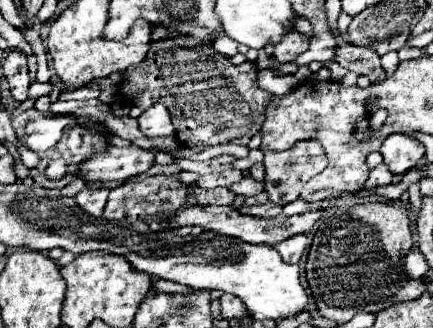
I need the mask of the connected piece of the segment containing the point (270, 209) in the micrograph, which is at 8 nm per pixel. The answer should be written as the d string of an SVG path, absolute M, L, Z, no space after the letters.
M264 203L264 205L256 205L256 207L242 205L240 211L252 215L252 217L274 217L274 215L278 215L282 211L282 207L280 205L274 205L274 203Z

